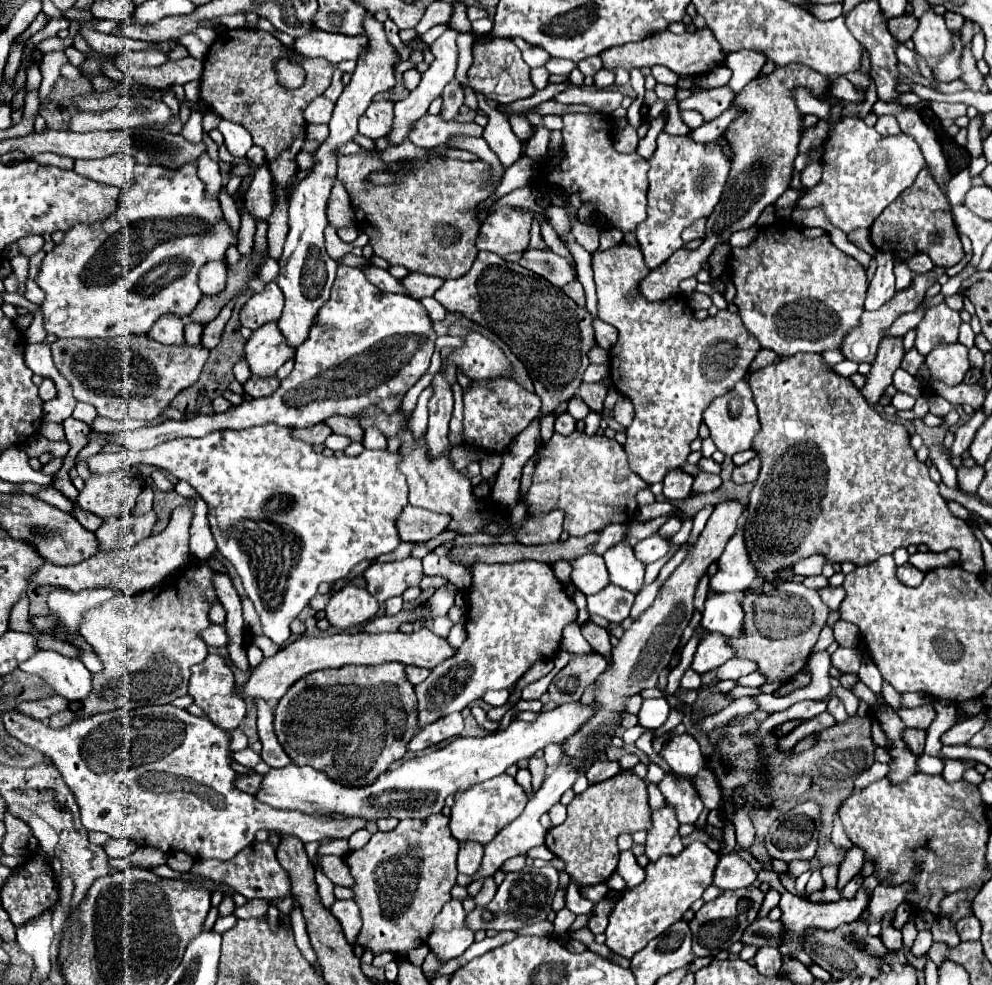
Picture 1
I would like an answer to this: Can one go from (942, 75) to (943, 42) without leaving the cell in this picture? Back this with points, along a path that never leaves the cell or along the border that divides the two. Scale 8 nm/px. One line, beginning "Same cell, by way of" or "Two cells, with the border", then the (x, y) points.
Two cells, with the border (932, 70), (952, 50), (954, 50), (954, 37), (952, 32)

